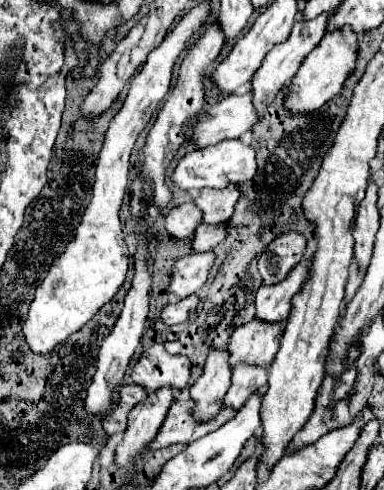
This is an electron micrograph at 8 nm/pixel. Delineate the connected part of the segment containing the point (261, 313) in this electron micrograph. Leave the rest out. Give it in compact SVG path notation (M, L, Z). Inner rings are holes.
M312 257L298 263L290 275L282 283L276 283L274 287L262 285L256 295L256 317L268 323L284 321L290 315L292 309L292 297L304 287L304 283L310 277L310 263Z

